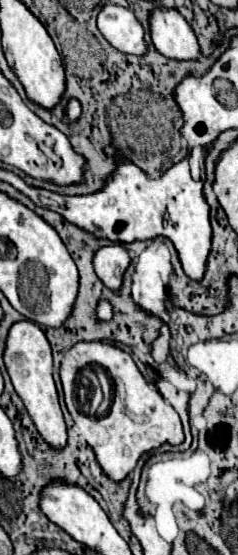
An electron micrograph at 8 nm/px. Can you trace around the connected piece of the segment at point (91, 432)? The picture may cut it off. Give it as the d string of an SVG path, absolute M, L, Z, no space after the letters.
M105 341L77 343L65 353L59 377L75 425L95 449L99 465L113 481L119 483L129 475L145 451L157 449L163 443L179 445L183 441L177 411L139 373L131 355L123 349Z

